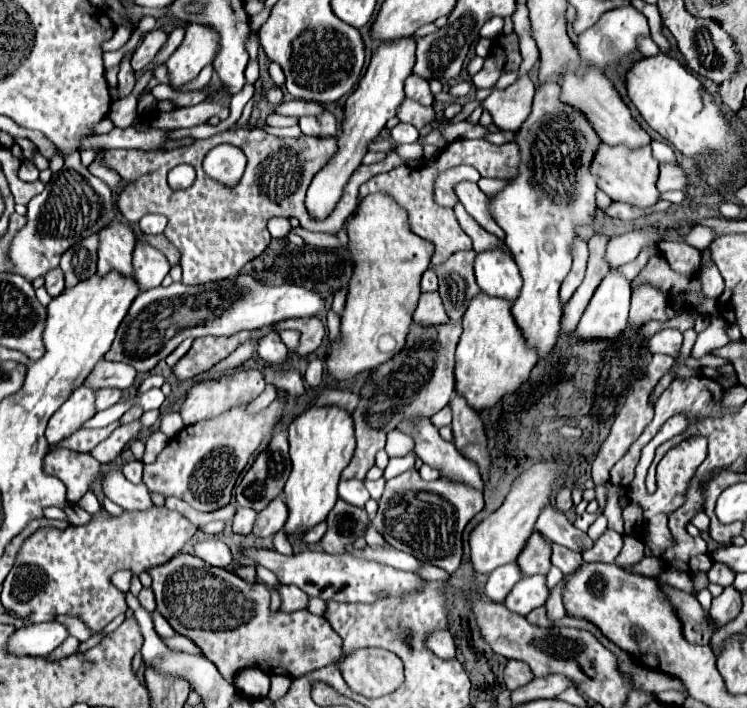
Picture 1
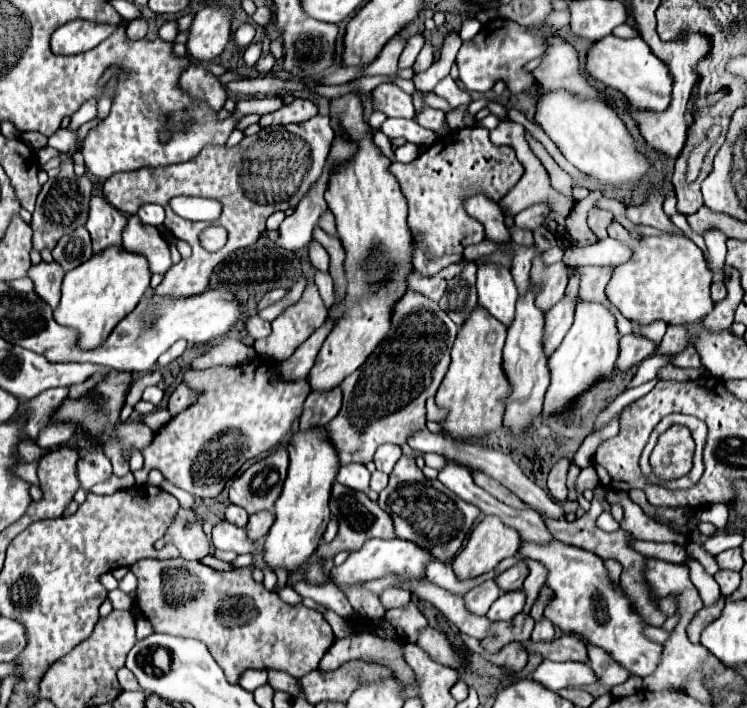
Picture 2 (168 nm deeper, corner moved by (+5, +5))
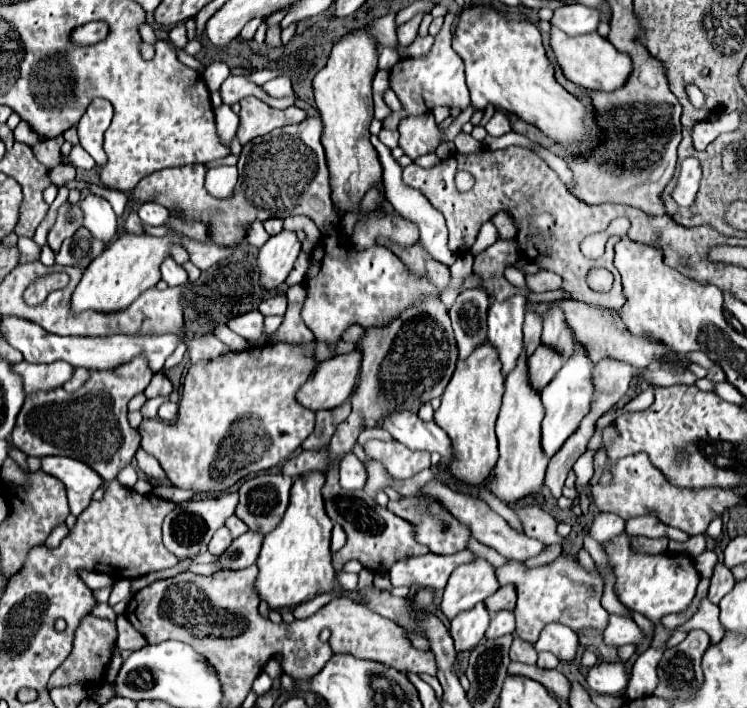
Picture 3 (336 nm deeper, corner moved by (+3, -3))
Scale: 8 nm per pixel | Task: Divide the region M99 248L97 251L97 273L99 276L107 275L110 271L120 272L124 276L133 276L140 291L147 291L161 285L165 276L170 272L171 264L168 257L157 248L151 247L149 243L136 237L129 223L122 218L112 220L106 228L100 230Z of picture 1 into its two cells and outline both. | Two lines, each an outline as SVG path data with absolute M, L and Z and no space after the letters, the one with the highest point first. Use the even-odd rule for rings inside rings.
M122 218L114 219L106 228L100 230L97 237L99 238L98 275L117 271L124 276L133 276L132 258L138 237L129 223Z
M141 238L136 241L132 265L133 277L139 284L140 291L160 286L171 270L168 257Z

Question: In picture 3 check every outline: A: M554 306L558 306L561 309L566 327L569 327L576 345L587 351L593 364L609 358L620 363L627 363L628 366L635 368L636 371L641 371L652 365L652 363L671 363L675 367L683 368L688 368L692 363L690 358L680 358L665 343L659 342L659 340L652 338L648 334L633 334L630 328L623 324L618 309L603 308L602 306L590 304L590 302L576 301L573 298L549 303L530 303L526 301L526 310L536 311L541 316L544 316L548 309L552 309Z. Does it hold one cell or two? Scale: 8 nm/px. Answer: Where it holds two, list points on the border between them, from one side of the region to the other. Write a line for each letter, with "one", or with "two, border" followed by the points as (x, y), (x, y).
A: one

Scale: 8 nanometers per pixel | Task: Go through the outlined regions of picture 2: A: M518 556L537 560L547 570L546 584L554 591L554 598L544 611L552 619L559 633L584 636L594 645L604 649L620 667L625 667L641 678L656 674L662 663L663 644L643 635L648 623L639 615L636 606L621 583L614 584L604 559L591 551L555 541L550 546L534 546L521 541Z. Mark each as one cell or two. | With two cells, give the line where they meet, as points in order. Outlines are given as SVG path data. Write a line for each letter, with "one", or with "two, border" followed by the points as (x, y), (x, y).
A: one

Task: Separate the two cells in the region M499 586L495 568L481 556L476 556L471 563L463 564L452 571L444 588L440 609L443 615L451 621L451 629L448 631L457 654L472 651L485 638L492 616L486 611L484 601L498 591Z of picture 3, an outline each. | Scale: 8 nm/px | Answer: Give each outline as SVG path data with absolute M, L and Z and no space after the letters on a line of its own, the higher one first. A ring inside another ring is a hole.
M476 556L474 561L454 569L444 588L440 609L443 615L453 620L463 611L484 602L499 589L495 568L491 563Z
M484 602L473 607L473 610L463 611L451 620L449 634L457 654L472 651L485 638L492 616L486 611Z

